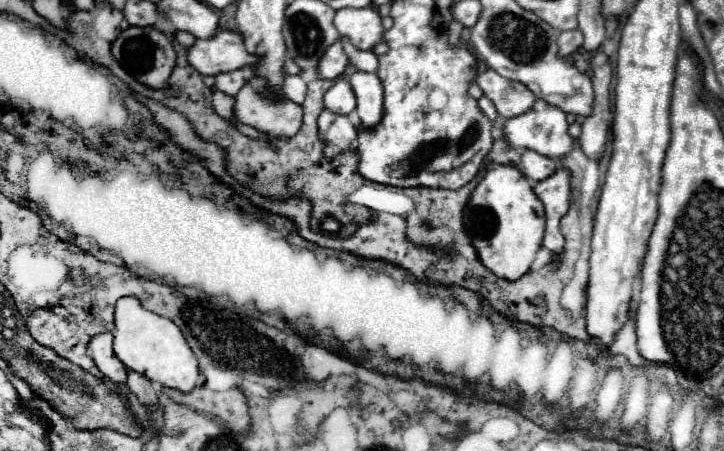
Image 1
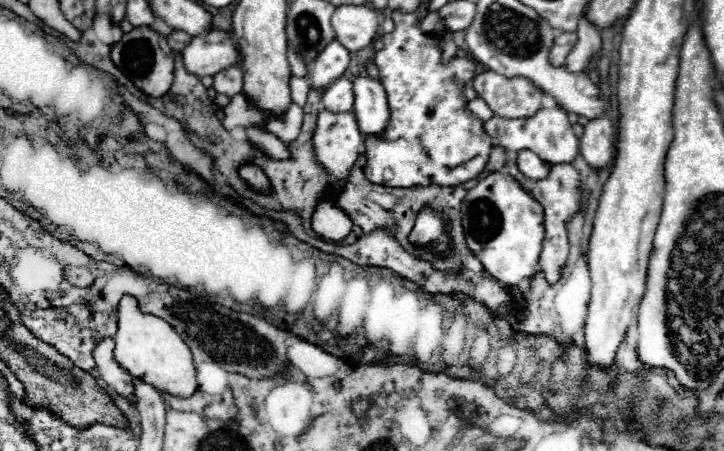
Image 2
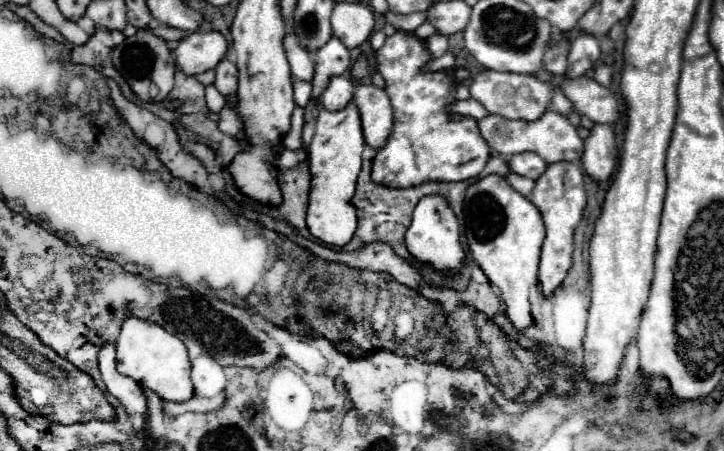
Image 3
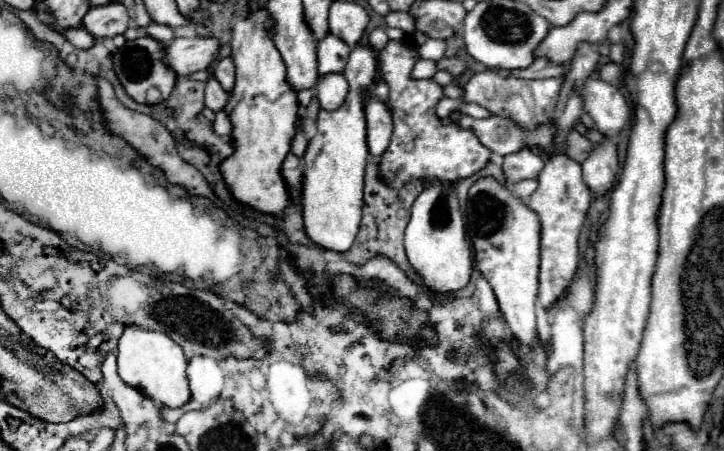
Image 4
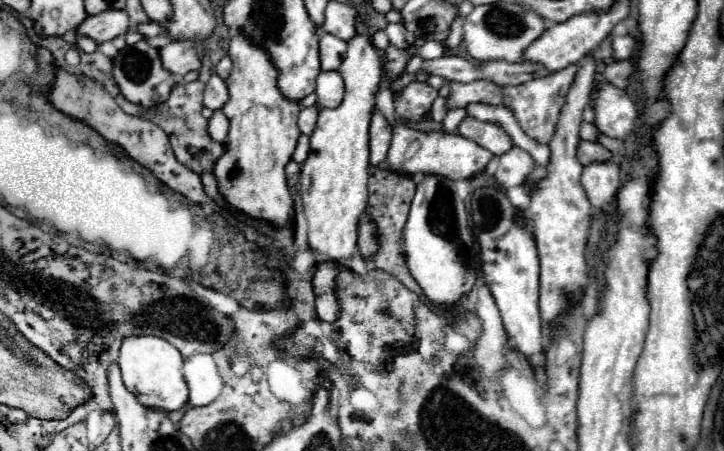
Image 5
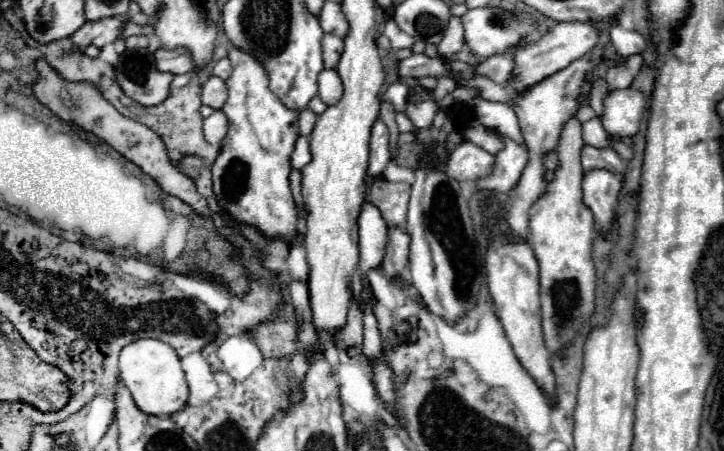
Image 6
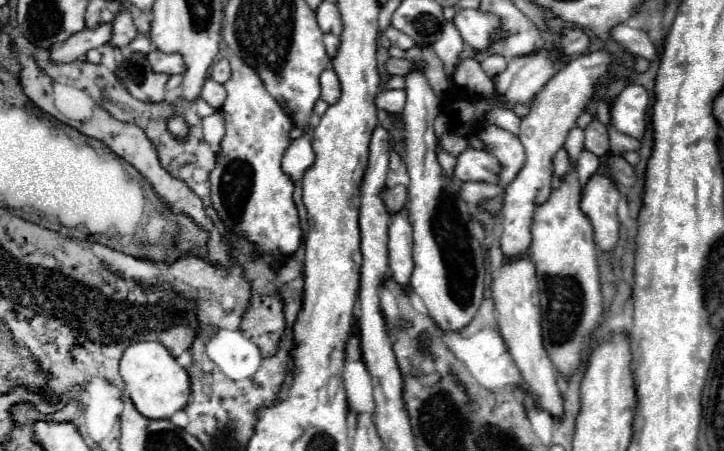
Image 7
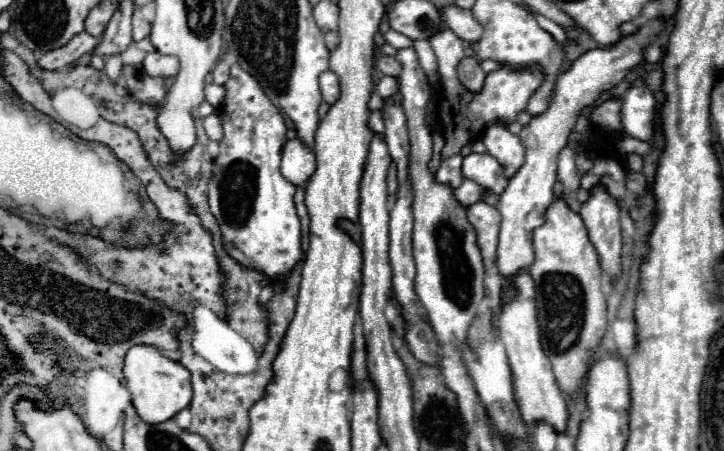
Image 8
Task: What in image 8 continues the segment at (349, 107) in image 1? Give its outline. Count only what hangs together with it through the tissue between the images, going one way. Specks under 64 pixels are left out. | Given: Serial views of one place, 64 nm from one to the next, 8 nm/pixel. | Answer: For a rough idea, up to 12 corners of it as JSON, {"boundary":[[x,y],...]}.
{"boundary":[[332,70],[320,74],[324,102],[336,102],[340,94],[338,76]]}

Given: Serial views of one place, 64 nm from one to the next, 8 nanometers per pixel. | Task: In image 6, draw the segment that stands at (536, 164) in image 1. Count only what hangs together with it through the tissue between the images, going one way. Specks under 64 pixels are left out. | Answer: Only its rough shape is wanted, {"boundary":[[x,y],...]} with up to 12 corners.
{"boundary":[[508,136],[496,168],[476,190],[510,192],[528,162],[526,148]]}

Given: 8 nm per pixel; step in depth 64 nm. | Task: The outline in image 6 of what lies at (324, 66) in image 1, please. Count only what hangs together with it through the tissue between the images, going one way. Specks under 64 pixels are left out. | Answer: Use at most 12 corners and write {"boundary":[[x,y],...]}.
{"boundary":[[324,34],[324,66],[334,68],[344,42]]}

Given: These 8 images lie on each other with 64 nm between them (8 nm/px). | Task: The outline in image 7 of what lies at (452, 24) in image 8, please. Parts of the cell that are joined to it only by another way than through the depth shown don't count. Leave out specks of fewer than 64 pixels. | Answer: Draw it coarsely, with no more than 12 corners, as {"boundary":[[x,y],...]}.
{"boundary":[[456,10],[452,24],[482,52],[500,20],[480,10]]}

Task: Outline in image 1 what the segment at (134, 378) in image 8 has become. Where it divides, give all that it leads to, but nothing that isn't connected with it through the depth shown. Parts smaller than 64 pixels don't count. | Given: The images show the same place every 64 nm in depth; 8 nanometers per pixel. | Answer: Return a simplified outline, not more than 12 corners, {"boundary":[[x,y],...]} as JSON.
{"boundary":[[134,296],[116,302],[114,354],[192,392],[198,360],[172,320]]}

